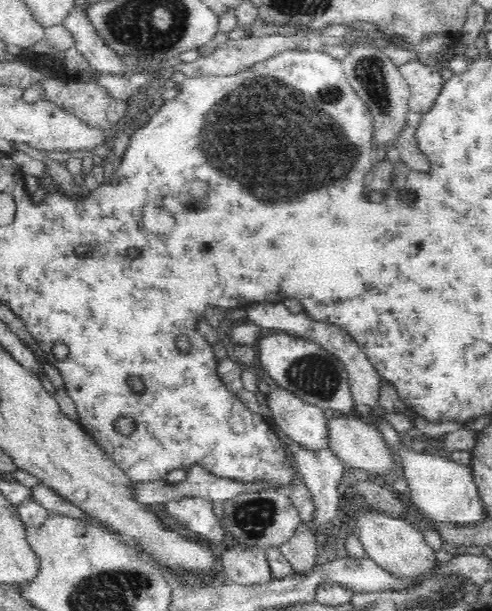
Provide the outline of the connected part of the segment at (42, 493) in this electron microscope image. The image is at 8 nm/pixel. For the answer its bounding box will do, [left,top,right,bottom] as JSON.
[31,484,114,532]

